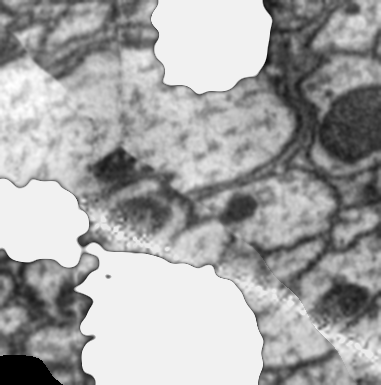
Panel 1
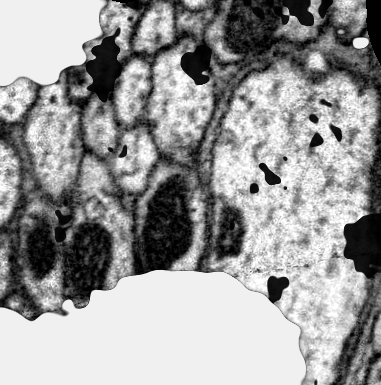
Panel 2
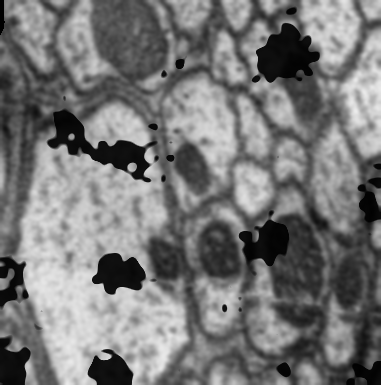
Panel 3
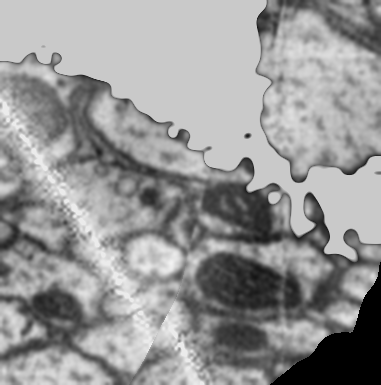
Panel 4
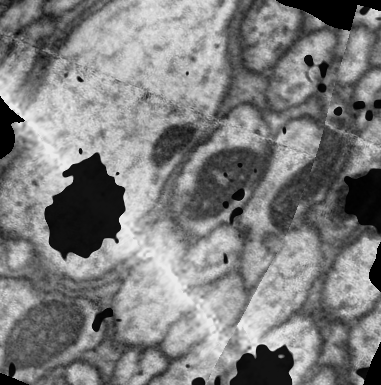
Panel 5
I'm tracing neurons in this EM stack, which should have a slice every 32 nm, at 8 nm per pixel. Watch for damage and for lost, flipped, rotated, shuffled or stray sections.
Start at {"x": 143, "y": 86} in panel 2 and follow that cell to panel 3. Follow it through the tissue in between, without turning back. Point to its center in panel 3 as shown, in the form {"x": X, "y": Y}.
{"x": 257, "y": 137}

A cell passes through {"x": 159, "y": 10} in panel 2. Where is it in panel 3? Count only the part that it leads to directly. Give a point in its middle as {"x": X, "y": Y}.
{"x": 228, "y": 66}

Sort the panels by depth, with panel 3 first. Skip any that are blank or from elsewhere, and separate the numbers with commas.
3, 1, 4, 5, 2

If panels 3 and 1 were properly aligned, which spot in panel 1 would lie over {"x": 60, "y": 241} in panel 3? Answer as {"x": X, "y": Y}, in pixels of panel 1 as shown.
{"x": 143, "y": 90}

